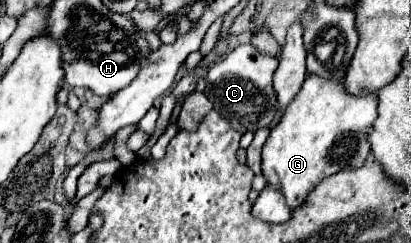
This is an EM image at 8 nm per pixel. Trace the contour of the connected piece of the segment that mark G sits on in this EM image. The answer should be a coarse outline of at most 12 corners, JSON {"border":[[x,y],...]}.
{"border":[[308,74],[262,148],[298,208],[370,154],[376,92]]}

